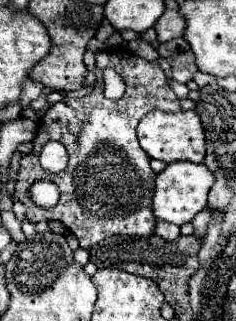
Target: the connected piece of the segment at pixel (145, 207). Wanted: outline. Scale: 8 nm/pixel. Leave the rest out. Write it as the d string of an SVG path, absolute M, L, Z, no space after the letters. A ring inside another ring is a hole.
M98 52L96 72L114 68L126 84L126 94L120 100L108 100L102 92L102 76L96 80L96 88L82 98L64 98L56 102L44 118L38 122L38 134L34 138L34 150L20 160L20 176L16 182L16 198L26 206L26 218L30 222L60 220L80 240L80 248L92 248L100 240L116 234L150 236L154 232L156 218L152 214L154 196L154 170L150 168L150 156L140 148L136 138L136 126L150 110L178 112L180 100L172 92L168 78L158 62L148 62L132 52ZM48 140L58 140L68 152L68 166L60 174L48 174L42 170L38 156ZM36 180L52 180L60 188L60 202L52 210L38 208L28 194L28 188Z

